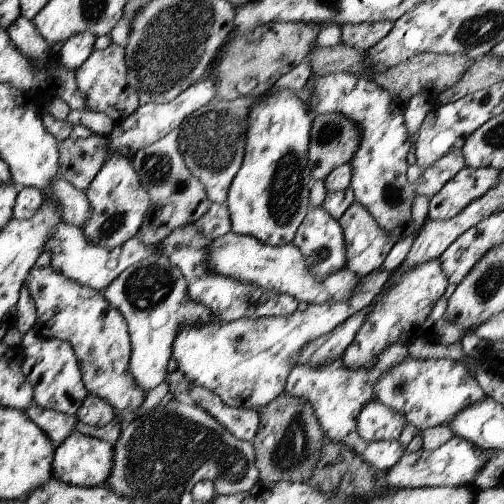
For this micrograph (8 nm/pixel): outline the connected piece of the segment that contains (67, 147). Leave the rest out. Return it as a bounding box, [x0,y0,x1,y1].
[59,134,108,192]

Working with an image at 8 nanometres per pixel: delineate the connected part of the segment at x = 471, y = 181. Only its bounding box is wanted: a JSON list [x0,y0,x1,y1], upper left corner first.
[427,166,502,220]

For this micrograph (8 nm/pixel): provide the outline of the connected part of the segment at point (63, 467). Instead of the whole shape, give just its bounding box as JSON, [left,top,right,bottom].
[51,431,113,487]

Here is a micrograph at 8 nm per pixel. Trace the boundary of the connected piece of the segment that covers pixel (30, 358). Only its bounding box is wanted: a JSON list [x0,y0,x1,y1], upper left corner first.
[20,329,89,416]

